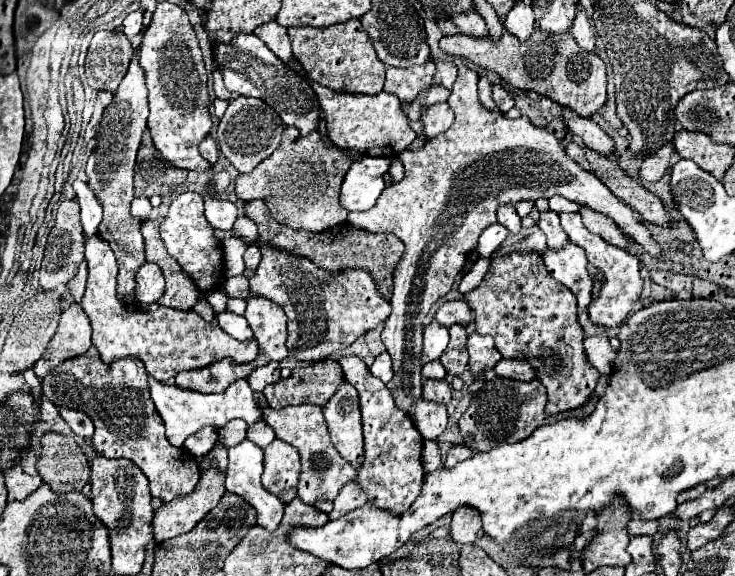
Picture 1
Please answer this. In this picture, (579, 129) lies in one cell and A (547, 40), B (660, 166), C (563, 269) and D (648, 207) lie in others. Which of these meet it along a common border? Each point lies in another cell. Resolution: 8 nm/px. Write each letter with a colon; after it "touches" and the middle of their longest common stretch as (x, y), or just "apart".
A: touches (575, 112)
B: apart
C: apart
D: touches (598, 152)

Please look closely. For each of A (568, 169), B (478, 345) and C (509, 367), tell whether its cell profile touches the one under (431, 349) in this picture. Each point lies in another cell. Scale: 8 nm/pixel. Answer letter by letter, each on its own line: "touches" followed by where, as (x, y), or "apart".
A: touches (421, 347)
B: apart
C: apart

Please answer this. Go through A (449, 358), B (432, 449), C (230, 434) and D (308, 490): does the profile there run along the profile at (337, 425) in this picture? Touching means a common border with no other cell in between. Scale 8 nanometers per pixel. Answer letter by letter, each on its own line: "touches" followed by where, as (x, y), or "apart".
A: apart
B: apart
C: apart
D: touches (333, 443)

